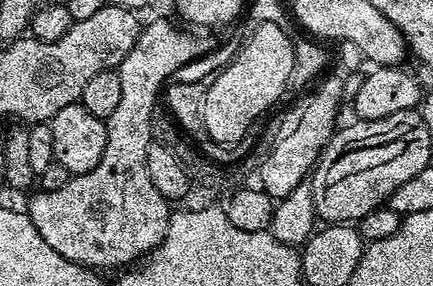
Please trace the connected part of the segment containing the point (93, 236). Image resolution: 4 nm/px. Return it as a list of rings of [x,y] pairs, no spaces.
[[[164,18],[150,23],[149,26],[147,23],[141,29],[134,48],[130,48],[126,60],[122,60],[118,68],[122,76],[122,96],[118,100],[118,109],[106,120],[108,135],[106,152],[102,152],[102,160],[97,166],[90,168],[90,172],[71,175],[68,182],[62,184],[62,188],[40,190],[29,200],[26,213],[34,228],[38,228],[38,236],[42,236],[42,240],[46,240],[46,244],[50,244],[54,252],[66,256],[66,260],[89,268],[104,268],[100,266],[128,268],[151,254],[166,236],[170,202],[150,181],[150,172],[146,168],[146,152],[150,152],[154,141],[152,136],[154,108],[166,83],[176,76],[171,74],[178,73],[191,58],[202,57],[212,46],[210,39],[200,35],[203,33],[188,30],[179,30],[174,23],[167,22]]]

